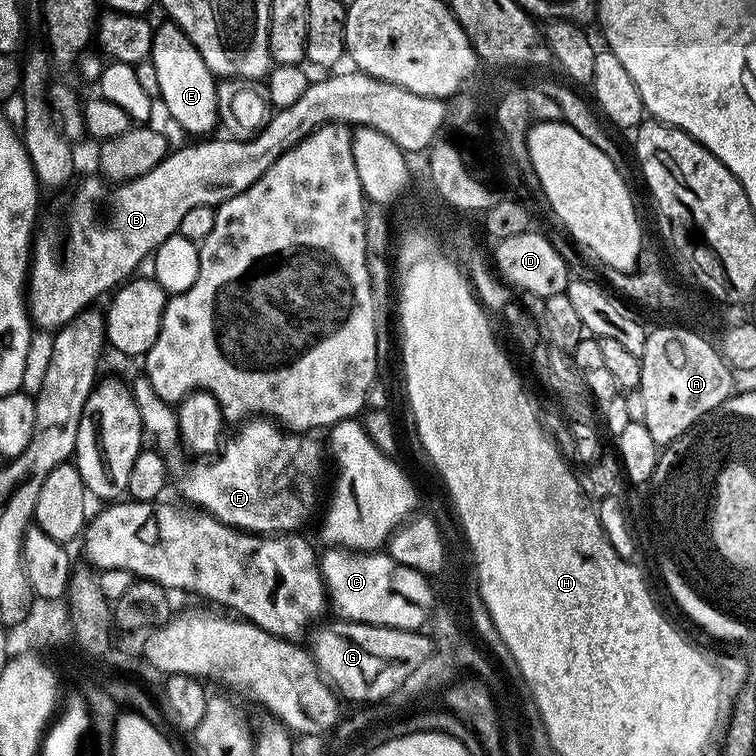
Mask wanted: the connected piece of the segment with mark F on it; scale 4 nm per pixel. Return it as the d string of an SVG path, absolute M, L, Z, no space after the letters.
M249 418L239 425L232 441L223 445L222 451L215 457L213 464L196 462L180 476L180 492L189 500L189 505L203 510L215 520L220 520L241 532L257 534L292 534L304 524L308 512L316 508L316 499L320 496L320 471L326 464L326 452L313 437L308 434L289 432L279 424L267 418Z

